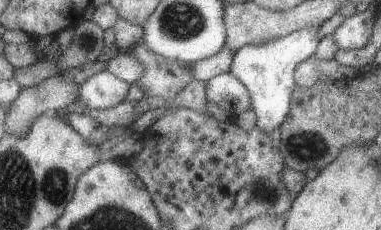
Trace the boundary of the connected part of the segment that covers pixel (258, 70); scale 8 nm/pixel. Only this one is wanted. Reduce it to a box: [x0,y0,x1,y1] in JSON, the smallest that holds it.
[229,26,320,134]

